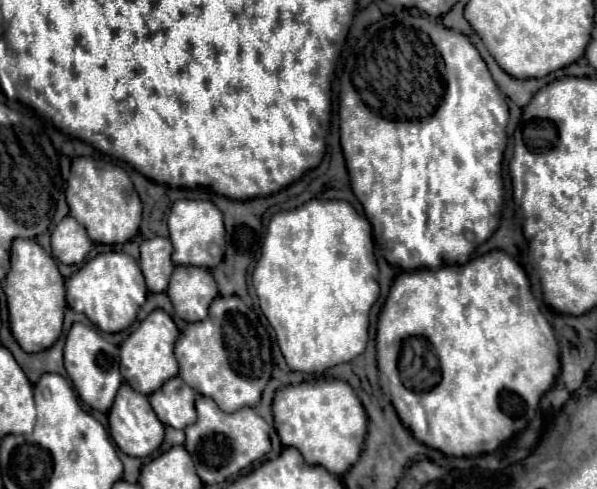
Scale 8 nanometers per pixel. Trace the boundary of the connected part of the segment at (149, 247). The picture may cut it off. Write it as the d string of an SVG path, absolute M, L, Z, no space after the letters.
M151 237L141 241L141 271L147 281L147 289L151 293L161 293L167 289L167 283L173 273L171 263L171 241L167 237Z

